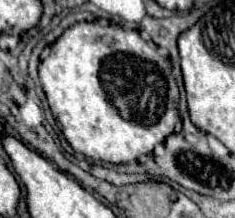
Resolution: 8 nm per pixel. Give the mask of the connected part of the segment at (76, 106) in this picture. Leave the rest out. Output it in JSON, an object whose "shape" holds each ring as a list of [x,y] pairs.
{"shape":[[[95,20],[93,22],[75,22],[73,26],[69,26],[49,46],[49,54],[39,62],[39,80],[41,80],[41,88],[43,88],[45,96],[47,96],[49,108],[53,112],[53,118],[61,124],[61,132],[63,132],[65,140],[69,142],[69,146],[75,152],[81,152],[81,154],[85,154],[87,158],[93,158],[93,160],[105,160],[105,162],[111,162],[111,164],[127,164],[127,162],[133,162],[139,156],[151,152],[155,144],[165,142],[167,134],[173,132],[173,126],[179,120],[179,110],[177,110],[177,104],[179,104],[179,88],[177,88],[175,78],[171,76],[171,64],[169,64],[169,60],[165,60],[163,56],[159,56],[157,50],[155,50],[155,46],[151,42],[143,40],[137,30],[123,30],[121,26],[109,26],[109,24],[103,26],[103,24],[95,22]]]}

